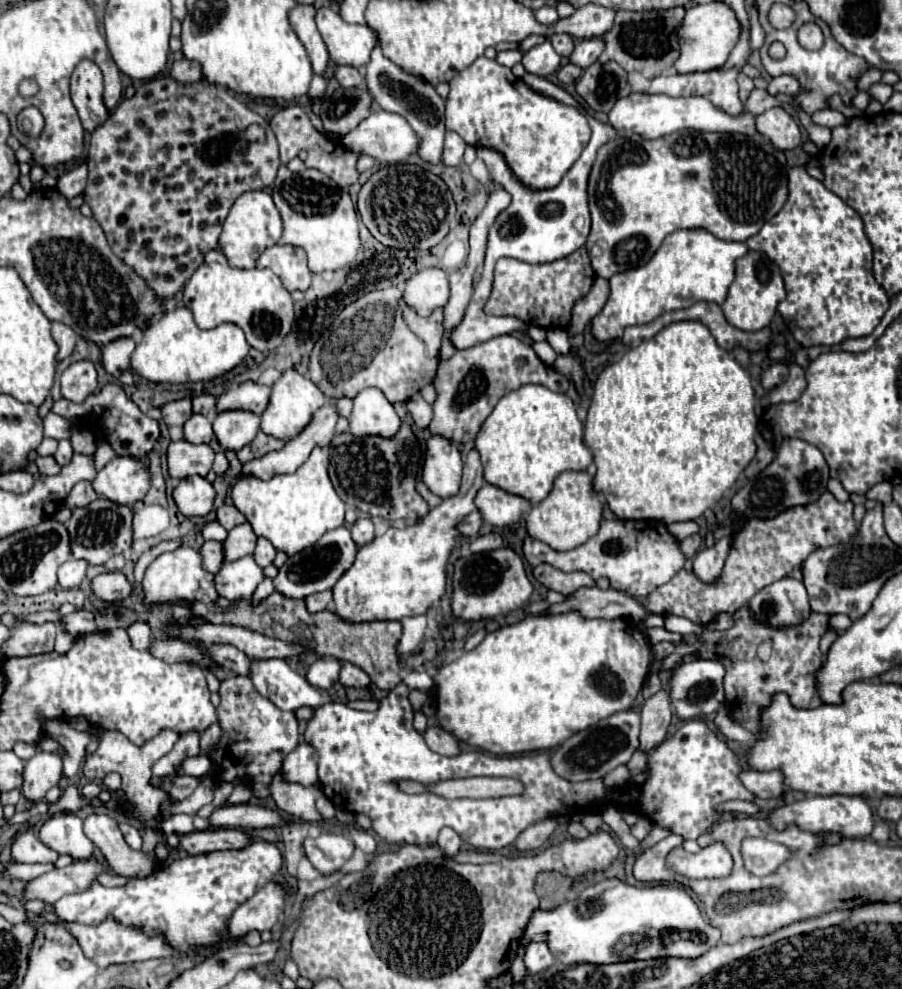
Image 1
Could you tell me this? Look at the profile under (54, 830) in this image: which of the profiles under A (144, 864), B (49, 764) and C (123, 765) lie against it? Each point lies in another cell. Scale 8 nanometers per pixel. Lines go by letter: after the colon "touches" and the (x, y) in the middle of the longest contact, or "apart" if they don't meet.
A: touches (84, 832)
B: apart
C: apart

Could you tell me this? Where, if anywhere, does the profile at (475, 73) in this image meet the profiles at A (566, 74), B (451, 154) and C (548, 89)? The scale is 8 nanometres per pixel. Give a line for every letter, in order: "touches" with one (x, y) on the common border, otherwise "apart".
A: apart
B: touches (458, 134)
C: touches (547, 95)

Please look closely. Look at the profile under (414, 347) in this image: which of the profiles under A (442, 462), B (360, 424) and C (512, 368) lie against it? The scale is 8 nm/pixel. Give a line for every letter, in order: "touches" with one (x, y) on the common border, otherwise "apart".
A: apart
B: touches (378, 389)
C: touches (436, 371)

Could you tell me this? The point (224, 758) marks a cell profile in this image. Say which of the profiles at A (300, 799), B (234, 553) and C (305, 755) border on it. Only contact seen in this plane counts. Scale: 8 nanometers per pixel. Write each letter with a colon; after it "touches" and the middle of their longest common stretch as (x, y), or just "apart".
A: touches (269, 783)
B: apart
C: touches (287, 755)

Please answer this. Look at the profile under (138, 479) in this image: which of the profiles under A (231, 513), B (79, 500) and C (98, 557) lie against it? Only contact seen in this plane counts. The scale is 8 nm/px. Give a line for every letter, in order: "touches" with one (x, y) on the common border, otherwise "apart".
A: apart
B: touches (95, 489)
C: touches (114, 501)

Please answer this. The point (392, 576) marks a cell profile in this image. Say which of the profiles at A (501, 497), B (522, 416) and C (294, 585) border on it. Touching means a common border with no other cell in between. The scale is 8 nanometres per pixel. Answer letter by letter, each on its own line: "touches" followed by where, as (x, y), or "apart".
A: touches (476, 494)
B: touches (481, 463)
C: touches (347, 569)

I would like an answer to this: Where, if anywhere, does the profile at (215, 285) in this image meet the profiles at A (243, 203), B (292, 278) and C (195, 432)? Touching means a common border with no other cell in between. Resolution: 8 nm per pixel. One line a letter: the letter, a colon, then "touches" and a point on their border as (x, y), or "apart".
A: touches (231, 265)
B: touches (278, 277)
C: apart

